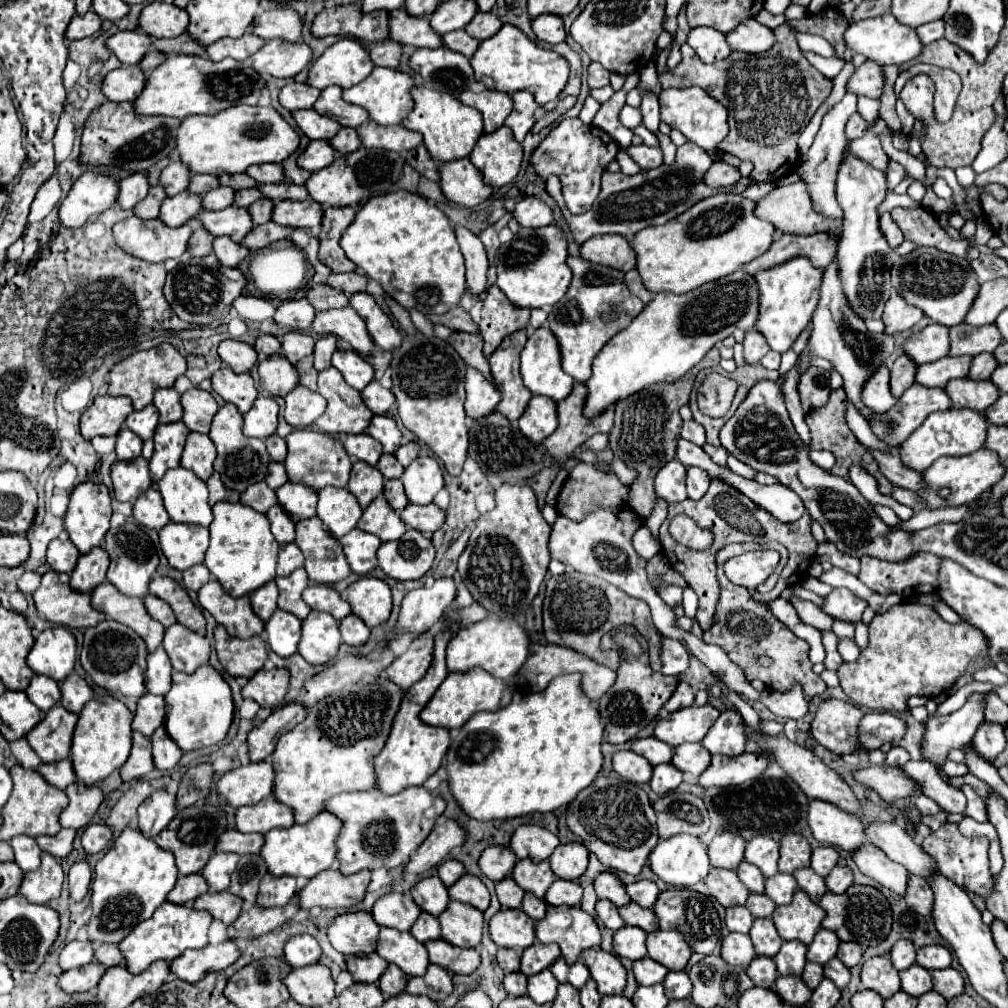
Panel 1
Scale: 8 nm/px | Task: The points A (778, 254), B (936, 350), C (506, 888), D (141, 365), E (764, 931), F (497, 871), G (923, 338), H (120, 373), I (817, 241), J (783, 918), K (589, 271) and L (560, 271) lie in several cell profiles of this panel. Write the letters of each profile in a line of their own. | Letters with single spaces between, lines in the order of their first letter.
A I
B G
C
D H
E
F
J
K
L

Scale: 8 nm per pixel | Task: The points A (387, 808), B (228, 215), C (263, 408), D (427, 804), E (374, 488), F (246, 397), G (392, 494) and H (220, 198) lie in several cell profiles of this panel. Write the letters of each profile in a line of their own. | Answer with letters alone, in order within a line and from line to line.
A D
B
C
E
F
G
H

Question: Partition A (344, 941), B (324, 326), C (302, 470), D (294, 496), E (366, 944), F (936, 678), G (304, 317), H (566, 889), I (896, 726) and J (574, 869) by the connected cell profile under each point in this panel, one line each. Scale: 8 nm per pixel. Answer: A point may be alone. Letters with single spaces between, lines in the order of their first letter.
A E
B
C
D
F
G
H
I
J

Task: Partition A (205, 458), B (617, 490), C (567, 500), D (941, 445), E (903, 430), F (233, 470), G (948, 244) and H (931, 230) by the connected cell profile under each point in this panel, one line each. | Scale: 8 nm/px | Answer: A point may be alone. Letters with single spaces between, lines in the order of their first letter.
A
B C
D
E
F
G H

